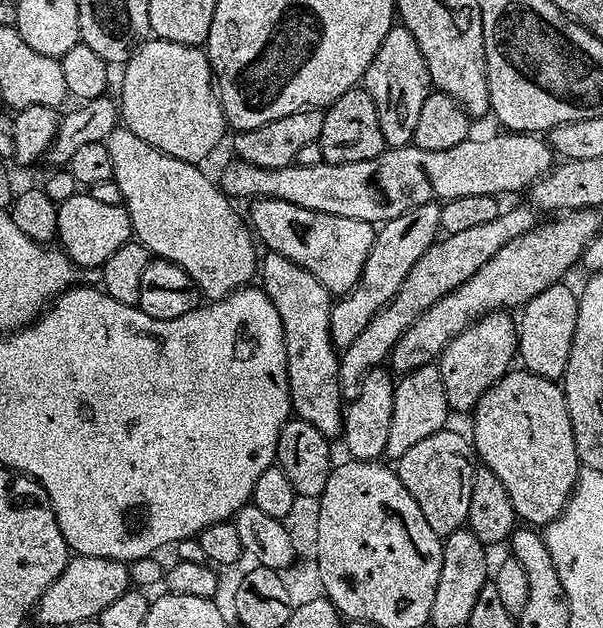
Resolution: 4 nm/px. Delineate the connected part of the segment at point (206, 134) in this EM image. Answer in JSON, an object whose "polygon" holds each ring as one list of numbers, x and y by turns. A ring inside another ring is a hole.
{"polygon":[[147,39,131,52,130,60,125,62,122,71,120,117,125,128,140,135,144,143,176,159,202,163,202,160,221,143,222,136,228,133,226,116,222,104,218,101,215,82,212,80,210,61,199,46]]}

